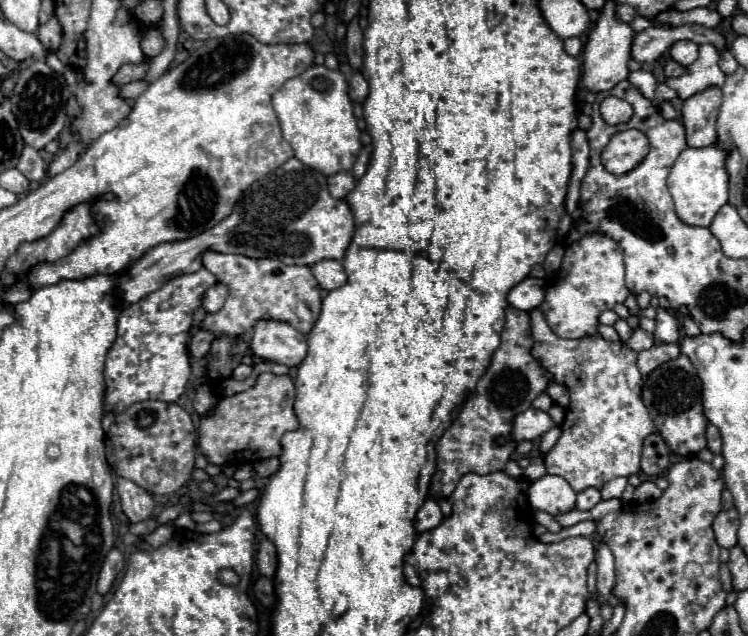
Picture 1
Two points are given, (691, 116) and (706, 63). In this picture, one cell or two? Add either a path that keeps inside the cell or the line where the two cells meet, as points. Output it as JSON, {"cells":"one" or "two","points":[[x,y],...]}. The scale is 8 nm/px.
{"cells":"two","points":[[681,102],[711,86],[717,85],[721,87]]}

